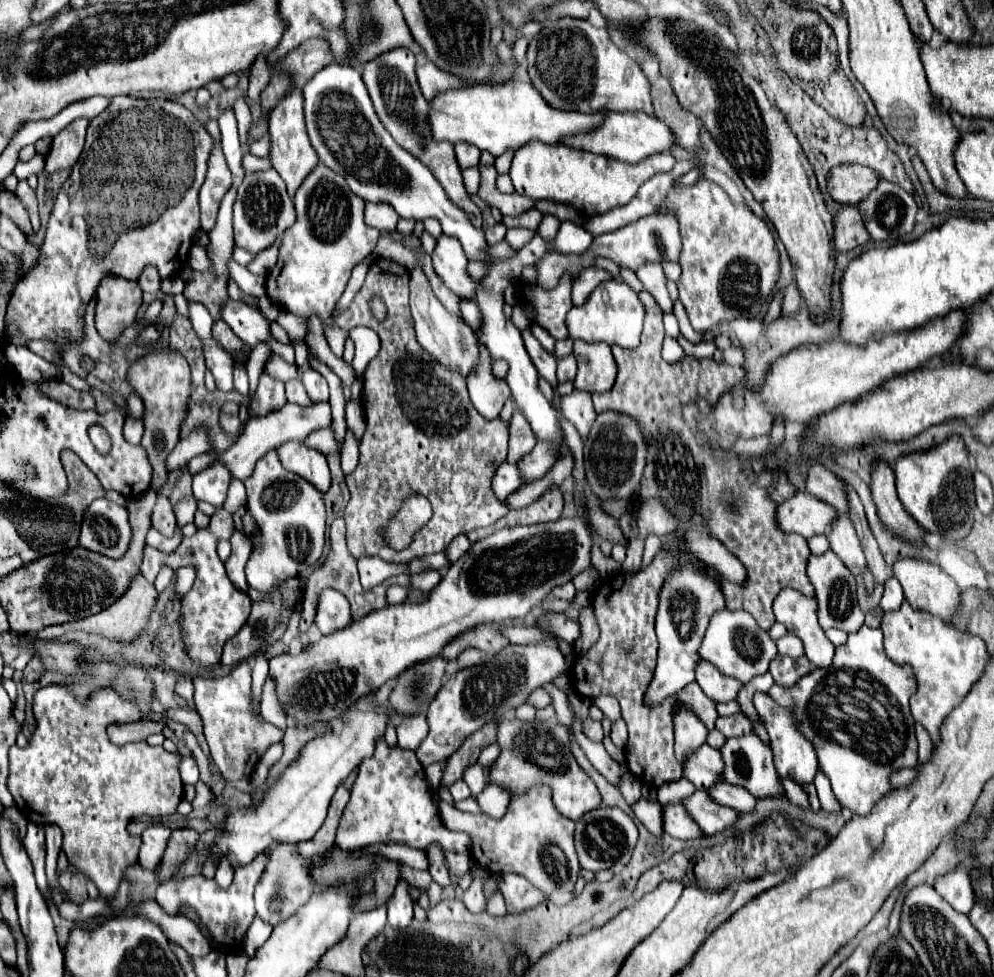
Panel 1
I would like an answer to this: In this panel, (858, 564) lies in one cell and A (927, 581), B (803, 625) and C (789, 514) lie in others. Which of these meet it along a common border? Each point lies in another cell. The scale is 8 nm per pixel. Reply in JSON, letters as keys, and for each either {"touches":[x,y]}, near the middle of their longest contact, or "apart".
{"A":"apart","B":"apart","C":{"touches":[833,523]}}

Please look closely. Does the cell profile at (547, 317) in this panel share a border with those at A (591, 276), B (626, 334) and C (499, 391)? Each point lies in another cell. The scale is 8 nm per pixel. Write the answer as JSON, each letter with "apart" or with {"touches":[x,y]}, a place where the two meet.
{"A":{"touches":[570,292]},"B":{"touches":[566,322]},"C":"apart"}

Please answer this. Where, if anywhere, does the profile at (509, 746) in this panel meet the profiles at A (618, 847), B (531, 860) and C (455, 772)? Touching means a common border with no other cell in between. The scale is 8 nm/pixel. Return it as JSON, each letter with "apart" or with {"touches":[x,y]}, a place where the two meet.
{"A":{"touches":[587,811]},"B":{"touches":[551,800]},"C":{"touches":[496,731]}}

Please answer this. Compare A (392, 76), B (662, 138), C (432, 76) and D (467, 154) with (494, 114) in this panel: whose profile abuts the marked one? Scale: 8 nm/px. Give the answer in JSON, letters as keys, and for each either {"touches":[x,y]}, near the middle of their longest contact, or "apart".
{"A":{"touches":[431,129]},"B":{"touches":[587,132]},"C":{"touches":[448,89]},"D":{"touches":[469,143]}}

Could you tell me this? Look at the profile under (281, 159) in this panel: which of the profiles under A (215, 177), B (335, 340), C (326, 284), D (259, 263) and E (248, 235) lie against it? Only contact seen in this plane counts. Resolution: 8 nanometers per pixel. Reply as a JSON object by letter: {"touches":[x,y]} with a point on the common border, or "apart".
{"A":"apart","B":"apart","C":{"touches":[305,178]},"D":"apart","E":{"touches":[283,181]}}

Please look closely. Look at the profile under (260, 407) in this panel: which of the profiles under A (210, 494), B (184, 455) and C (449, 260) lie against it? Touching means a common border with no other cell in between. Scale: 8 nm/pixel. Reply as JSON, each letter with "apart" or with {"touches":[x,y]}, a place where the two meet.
{"A":"apart","B":"apart","C":"apart"}

